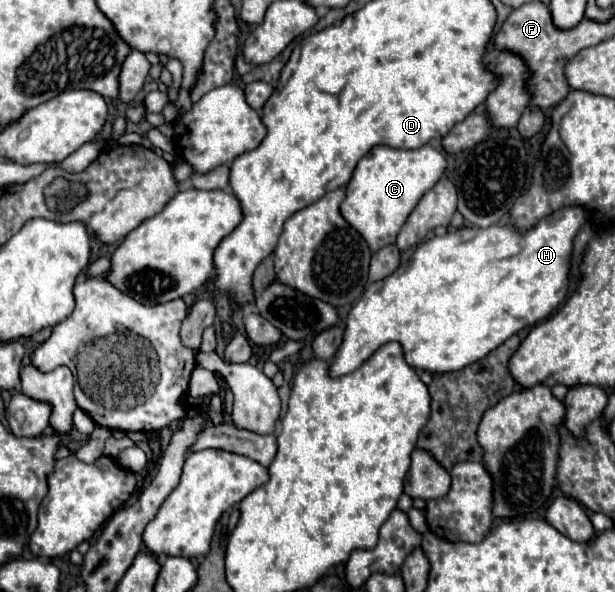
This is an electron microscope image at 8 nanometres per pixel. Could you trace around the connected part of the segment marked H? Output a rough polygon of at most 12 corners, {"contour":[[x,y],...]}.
{"contour":[[586,209],[420,243],[350,309],[328,375],[380,345],[458,371],[566,299]]}

